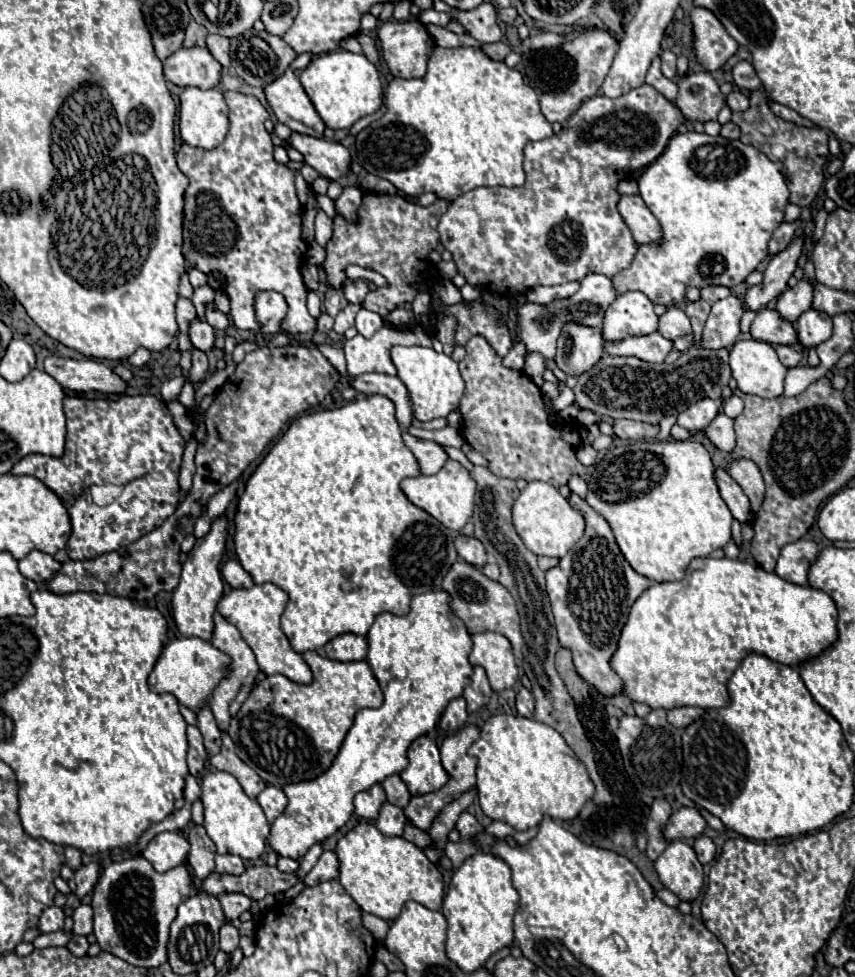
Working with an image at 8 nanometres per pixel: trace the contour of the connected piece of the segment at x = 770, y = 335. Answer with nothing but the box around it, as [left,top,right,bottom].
[750,307,798,345]

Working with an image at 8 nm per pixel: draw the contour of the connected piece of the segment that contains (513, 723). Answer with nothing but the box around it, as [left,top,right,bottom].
[468,715,596,831]

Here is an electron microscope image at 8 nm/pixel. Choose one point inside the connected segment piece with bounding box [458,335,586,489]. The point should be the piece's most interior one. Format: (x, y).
(504, 418)

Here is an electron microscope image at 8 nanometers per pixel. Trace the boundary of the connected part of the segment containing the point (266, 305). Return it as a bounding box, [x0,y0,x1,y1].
[256,291,286,333]

